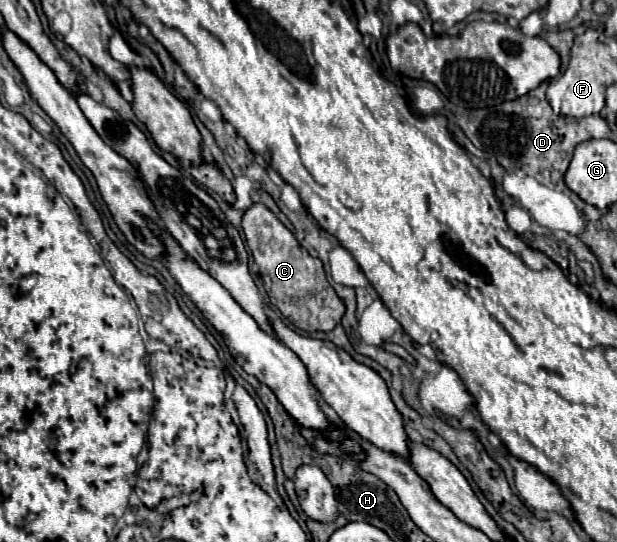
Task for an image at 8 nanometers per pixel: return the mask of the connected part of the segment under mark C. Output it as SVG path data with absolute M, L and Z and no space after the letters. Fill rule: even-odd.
M254 203L250 209L246 209L242 217L242 229L246 243L252 249L254 261L260 267L260 277L268 291L270 303L276 305L280 313L302 331L312 333L334 329L344 315L344 305L330 287L322 261L310 257L310 253L298 245L290 229L286 229L262 203Z

